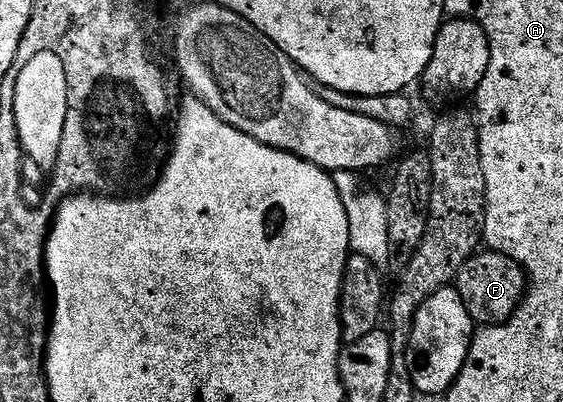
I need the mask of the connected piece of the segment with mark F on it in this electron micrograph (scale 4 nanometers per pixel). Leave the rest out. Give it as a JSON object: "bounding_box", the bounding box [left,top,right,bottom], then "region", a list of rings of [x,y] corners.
{"bounding_box":[455,251,527,327],"region":[[[478,251],[468,257],[457,272],[455,288],[463,299],[463,307],[467,307],[467,315],[471,315],[474,323],[481,327],[501,325],[521,306],[527,278],[524,269],[516,265],[510,257],[492,251]]]}

